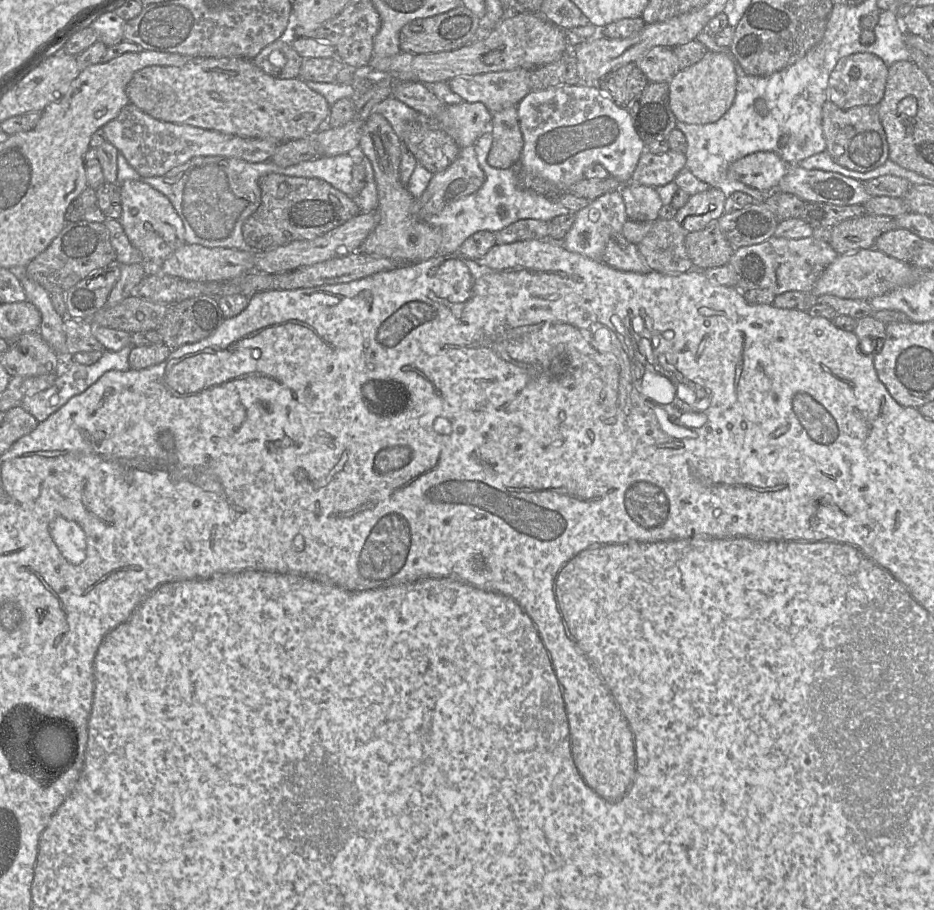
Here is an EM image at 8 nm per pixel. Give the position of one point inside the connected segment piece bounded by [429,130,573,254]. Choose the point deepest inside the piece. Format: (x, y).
(500, 201)

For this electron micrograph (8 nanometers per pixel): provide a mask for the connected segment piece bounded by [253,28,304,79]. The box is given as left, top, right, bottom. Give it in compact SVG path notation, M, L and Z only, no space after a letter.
M293 31L281 36L266 46L253 60L254 64L266 74L278 79L299 77L304 59L292 47L291 42L296 36Z

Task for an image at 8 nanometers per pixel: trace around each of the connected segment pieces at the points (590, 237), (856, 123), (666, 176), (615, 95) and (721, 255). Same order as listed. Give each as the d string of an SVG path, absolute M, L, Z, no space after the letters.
M619 190L608 192L590 200L590 203L575 214L575 220L566 234L563 247L570 252L582 254L594 260L600 260L608 241L622 233L624 223L628 220L624 200Z
M827 99L822 106L822 130L826 151L837 164L849 170L869 172L889 159L889 145L877 106L865 105L843 110Z
M645 150L632 174L635 185L658 187L674 181L676 175L686 166L686 154L669 150L653 154Z
M628 63L604 75L596 86L616 105L629 109L648 84L638 64Z
M718 221L710 222L701 230L689 232L685 245L694 268L699 270L726 265L735 252Z

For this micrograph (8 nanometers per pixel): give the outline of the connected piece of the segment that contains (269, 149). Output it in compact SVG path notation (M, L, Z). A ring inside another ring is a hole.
M129 103L119 115L103 126L106 140L122 153L142 177L163 176L171 169L198 156L222 156L250 163L270 160L278 143L257 138L242 138L186 124L164 122L153 118Z

